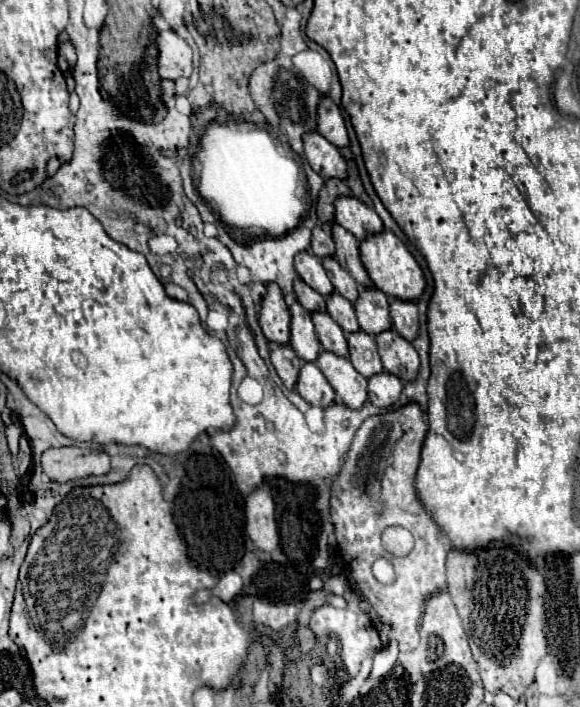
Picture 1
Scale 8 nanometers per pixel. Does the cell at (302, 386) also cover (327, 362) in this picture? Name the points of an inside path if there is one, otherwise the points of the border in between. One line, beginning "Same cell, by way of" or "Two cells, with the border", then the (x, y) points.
Two cells, with the border (315, 362), (315, 365), (319, 367), (321, 373), (325, 376), (325, 379), (329, 381), (331, 387), (335, 390), (337, 401)

